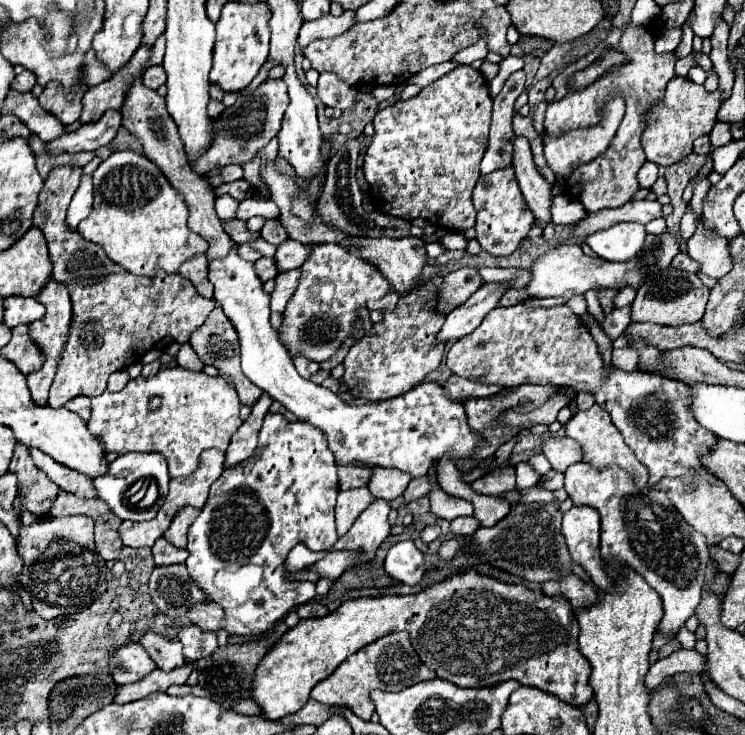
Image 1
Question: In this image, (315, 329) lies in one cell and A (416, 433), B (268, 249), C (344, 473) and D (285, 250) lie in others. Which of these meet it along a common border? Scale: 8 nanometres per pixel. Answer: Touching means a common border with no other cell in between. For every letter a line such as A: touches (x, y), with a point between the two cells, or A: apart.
A: touches (283, 345)
B: apart
C: apart
D: touches (306, 258)

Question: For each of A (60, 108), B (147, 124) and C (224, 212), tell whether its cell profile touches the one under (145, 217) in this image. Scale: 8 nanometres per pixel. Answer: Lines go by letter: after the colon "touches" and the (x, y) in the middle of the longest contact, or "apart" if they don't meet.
A: apart
B: touches (182, 199)
C: apart

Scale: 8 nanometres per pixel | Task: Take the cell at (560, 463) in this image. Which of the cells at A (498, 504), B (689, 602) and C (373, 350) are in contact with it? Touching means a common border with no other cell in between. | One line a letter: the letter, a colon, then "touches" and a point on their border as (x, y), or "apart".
A: apart
B: touches (571, 464)
C: apart

